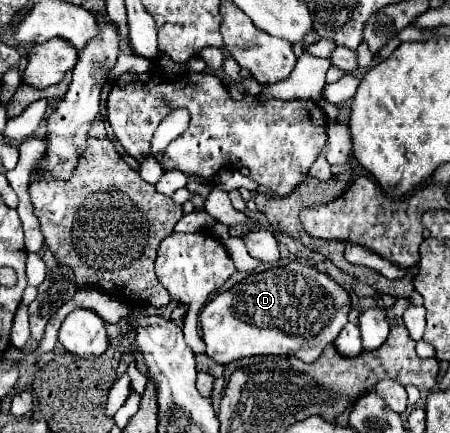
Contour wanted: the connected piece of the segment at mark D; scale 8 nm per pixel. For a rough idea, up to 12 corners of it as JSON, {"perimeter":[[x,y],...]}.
{"perimeter":[[303,263],[251,273],[199,313],[207,355],[313,363],[349,291]]}

